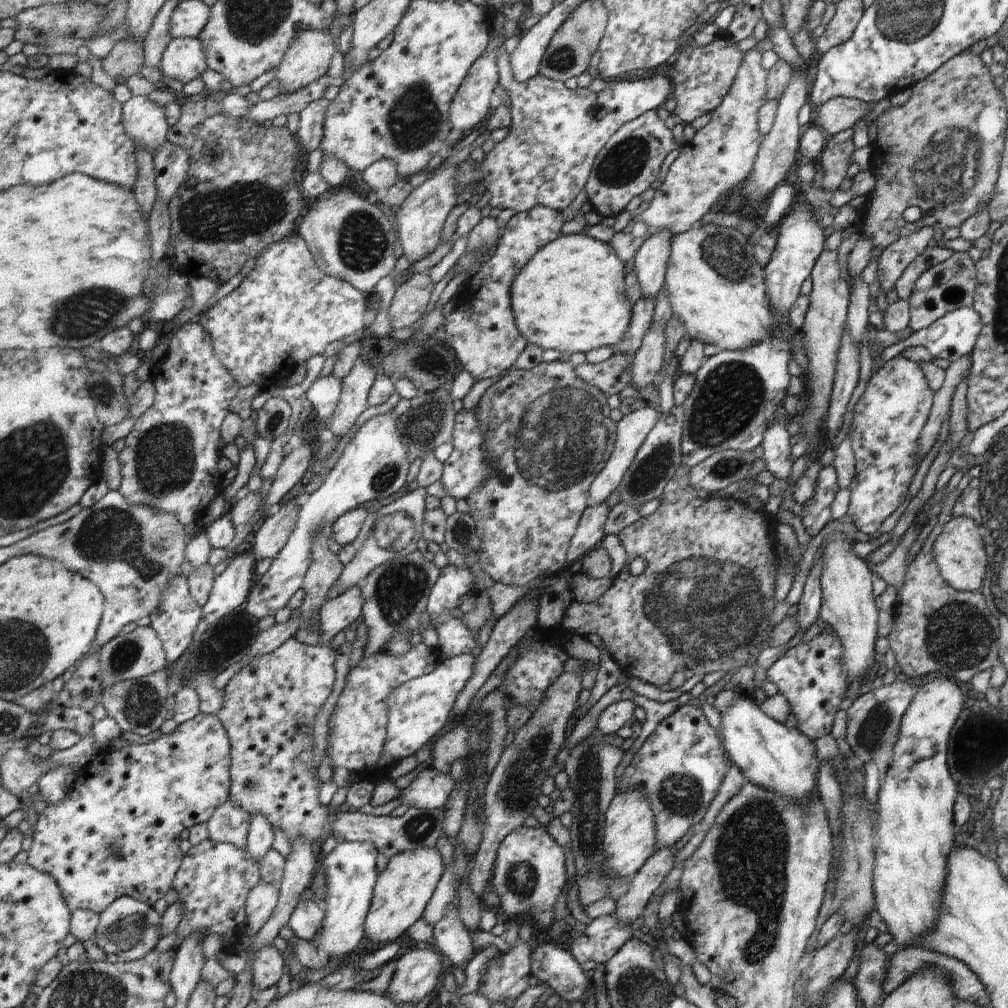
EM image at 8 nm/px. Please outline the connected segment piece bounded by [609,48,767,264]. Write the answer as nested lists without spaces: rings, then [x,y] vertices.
[[[747,50],[743,54],[737,76],[727,90],[727,96],[721,104],[711,112],[711,120],[695,132],[695,136],[679,148],[679,158],[675,158],[669,166],[667,176],[661,186],[655,190],[649,206],[629,220],[629,224],[613,234],[611,248],[617,256],[627,264],[627,260],[635,258],[639,246],[653,234],[661,230],[669,230],[675,234],[689,232],[695,224],[699,224],[703,214],[709,214],[709,208],[737,184],[741,184],[749,172],[753,170],[755,156],[761,144],[761,134],[757,126],[757,110],[767,102],[767,70],[761,64],[759,50]]]

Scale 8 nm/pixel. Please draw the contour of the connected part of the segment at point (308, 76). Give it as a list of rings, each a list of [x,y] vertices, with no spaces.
[[[329,28],[301,32],[283,64],[277,68],[275,82],[283,84],[281,92],[299,92],[309,84],[315,84],[315,80],[327,76],[337,48],[337,38],[329,32]]]

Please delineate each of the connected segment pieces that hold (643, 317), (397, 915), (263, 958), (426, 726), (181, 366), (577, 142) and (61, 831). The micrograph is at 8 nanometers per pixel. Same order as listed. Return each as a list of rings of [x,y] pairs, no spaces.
[[[639,298],[633,306],[631,306],[631,326],[627,336],[613,348],[615,352],[621,352],[625,356],[635,356],[643,334],[651,328],[653,322],[653,310],[655,310],[655,298]]]
[[[419,848],[393,856],[385,872],[379,874],[371,914],[367,916],[365,936],[383,946],[397,942],[399,936],[409,932],[409,928],[413,928],[423,918],[427,906],[431,904],[431,898],[439,888],[439,882],[443,880],[445,870],[447,870],[445,860],[437,848]]]
[[[275,946],[259,950],[253,962],[253,976],[257,990],[271,992],[271,988],[283,978],[283,972],[285,972],[285,960]]]
[[[477,654],[459,656],[453,660],[445,660],[433,674],[421,676],[391,690],[387,698],[387,740],[383,746],[383,754],[379,758],[379,768],[387,768],[389,764],[399,762],[401,758],[413,756],[429,738],[433,738],[445,726],[457,696],[463,694],[463,690],[475,676],[475,668]]]
[[[187,322],[169,336],[169,350],[151,368],[157,402],[125,438],[121,452],[121,494],[133,504],[175,514],[181,524],[201,520],[209,504],[223,492],[221,448],[223,424],[241,384],[215,354],[213,340],[201,322]]]
[[[503,44],[497,48],[497,52],[501,88],[511,98],[511,132],[503,142],[495,144],[487,158],[483,158],[479,176],[475,174],[475,166],[469,162],[459,166],[459,194],[471,182],[485,184],[485,188],[491,192],[491,208],[499,210],[511,208],[517,214],[529,212],[535,206],[549,206],[559,212],[565,210],[581,192],[595,156],[611,134],[641,114],[659,110],[673,92],[671,80],[663,74],[655,74],[647,80],[609,82],[601,92],[591,92],[589,88],[567,90],[563,82],[551,80],[543,74],[527,82],[519,82],[513,78],[511,54],[505,52]]]
[[[199,714],[197,718],[177,726],[175,732],[171,734],[161,734],[159,740],[151,742],[151,744],[127,744],[123,750],[115,750],[113,746],[101,750],[95,760],[91,764],[87,764],[77,776],[75,776],[75,784],[69,792],[69,798],[59,804],[59,806],[47,806],[41,814],[39,820],[35,824],[35,832],[33,832],[33,846],[27,852],[27,864],[39,868],[45,874],[55,876],[55,880],[59,880],[59,886],[63,890],[63,898],[67,900],[67,904],[71,906],[71,912],[77,910],[93,910],[97,914],[107,912],[107,908],[111,904],[115,904],[119,898],[135,898],[147,904],[155,904],[159,898],[165,898],[167,892],[171,890],[171,886],[175,888],[175,880],[177,880],[177,872],[183,868],[181,862],[185,860],[185,854],[181,852],[179,844],[181,844],[181,834],[185,830],[195,828],[197,824],[207,824],[215,812],[219,808],[223,808],[229,800],[231,800],[231,786],[233,786],[233,774],[231,774],[231,766],[233,766],[233,756],[231,756],[231,736],[227,736],[227,728],[221,724],[221,720],[217,716],[209,716],[209,714]]]

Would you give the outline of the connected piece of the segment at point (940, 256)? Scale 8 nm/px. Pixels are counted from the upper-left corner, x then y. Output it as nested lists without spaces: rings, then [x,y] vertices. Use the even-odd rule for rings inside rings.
[[[931,242],[913,262],[907,264],[905,272],[903,272],[901,278],[895,282],[895,292],[897,292],[899,300],[907,300],[907,298],[911,296],[913,288],[915,288],[917,278],[919,278],[923,272],[927,272],[929,268],[933,268],[933,266],[945,262],[951,254],[953,254],[953,250],[941,248],[941,246],[937,246],[937,244]]]

